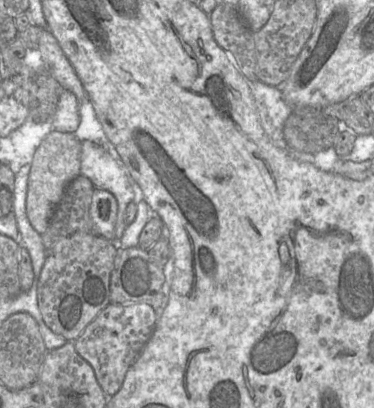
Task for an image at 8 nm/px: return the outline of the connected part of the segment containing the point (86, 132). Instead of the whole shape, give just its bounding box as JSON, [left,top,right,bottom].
[74,99,117,156]

